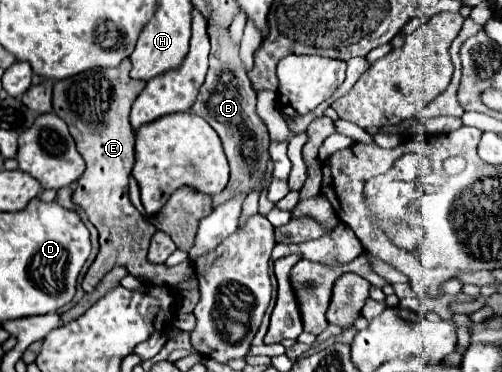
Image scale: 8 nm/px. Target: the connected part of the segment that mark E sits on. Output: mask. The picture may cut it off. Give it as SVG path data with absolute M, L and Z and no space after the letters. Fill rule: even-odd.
M124 60L118 68L96 68L54 84L54 114L68 124L70 134L76 140L76 148L86 162L86 170L76 180L72 190L72 202L86 212L88 220L100 234L100 252L84 276L84 292L92 292L102 276L116 266L124 266L128 274L154 286L174 288L194 276L192 262L167 267L164 264L150 264L146 258L148 244L156 228L148 224L128 200L128 178L134 166L134 130L128 122L128 114L146 84L132 80L128 72L130 60Z

